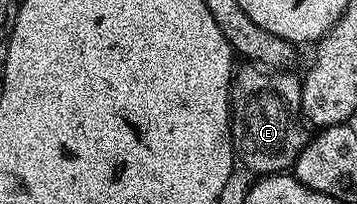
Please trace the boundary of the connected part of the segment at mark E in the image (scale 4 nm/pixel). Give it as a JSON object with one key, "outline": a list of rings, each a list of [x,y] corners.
{"outline":[[[246,62],[235,71],[232,77],[232,83],[230,86],[230,134],[234,141],[234,151],[237,159],[242,160],[251,168],[252,171],[258,172],[254,174],[278,174],[283,170],[289,169],[293,165],[294,160],[300,154],[300,150],[306,145],[308,139],[308,128],[304,123],[302,117],[302,80],[299,77],[293,76],[293,71],[290,70],[271,70],[269,68],[262,67],[261,64],[253,62]]]}

